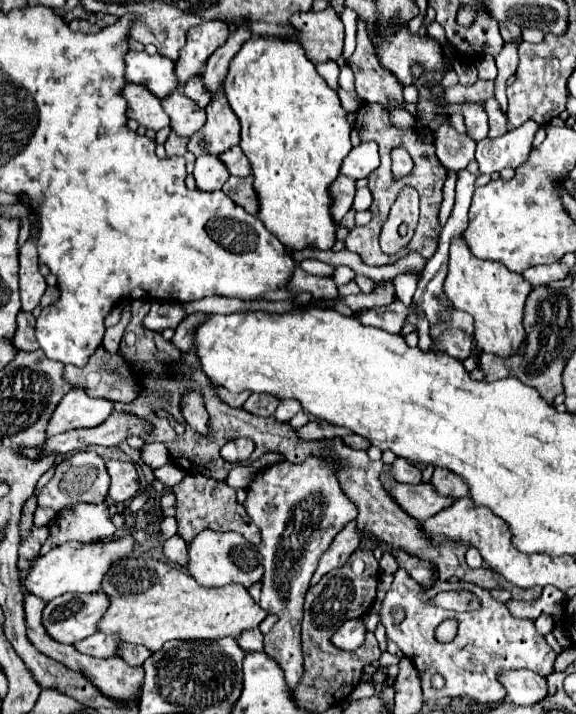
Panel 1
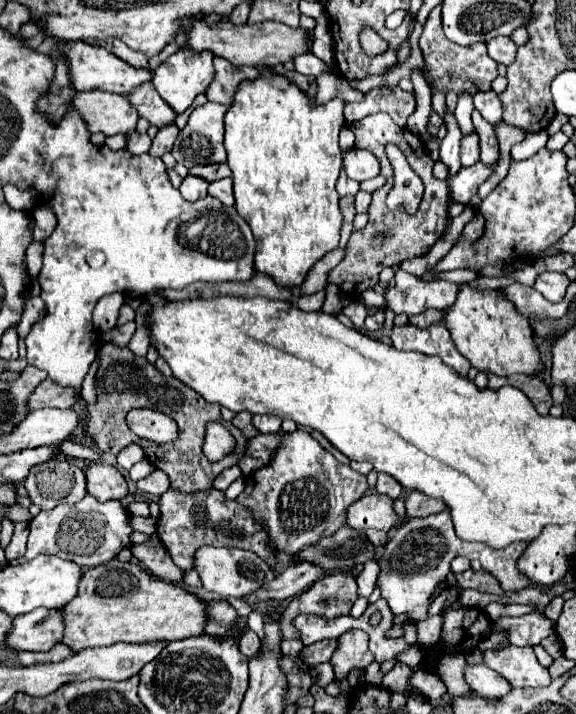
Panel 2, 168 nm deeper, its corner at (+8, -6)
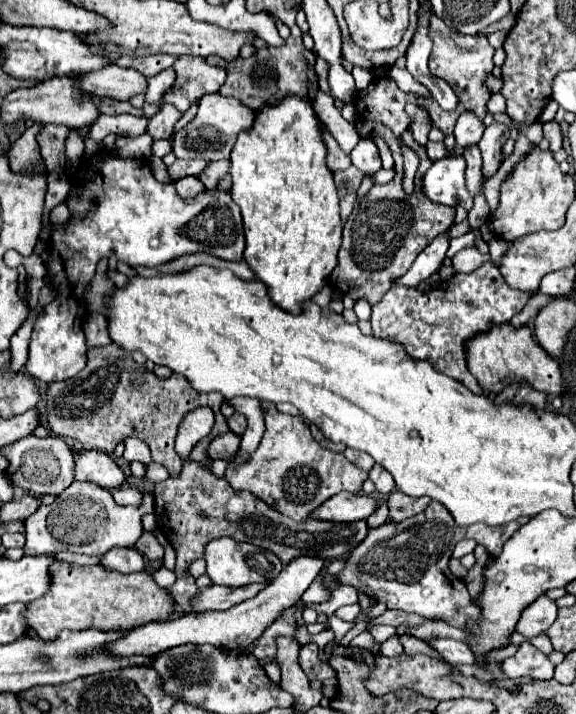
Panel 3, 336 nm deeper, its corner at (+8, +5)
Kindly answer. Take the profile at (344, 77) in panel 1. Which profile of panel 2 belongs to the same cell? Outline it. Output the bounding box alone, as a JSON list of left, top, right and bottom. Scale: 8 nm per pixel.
[294,52,328,76]

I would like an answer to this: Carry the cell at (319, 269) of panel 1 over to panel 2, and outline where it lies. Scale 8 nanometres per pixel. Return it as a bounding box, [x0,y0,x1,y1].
[322,284,342,316]

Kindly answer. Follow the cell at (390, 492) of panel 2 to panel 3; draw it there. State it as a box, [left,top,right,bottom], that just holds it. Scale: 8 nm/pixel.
[370,465,394,495]

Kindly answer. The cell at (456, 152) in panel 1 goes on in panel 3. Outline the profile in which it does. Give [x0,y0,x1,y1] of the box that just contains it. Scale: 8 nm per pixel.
[388,65,432,97]

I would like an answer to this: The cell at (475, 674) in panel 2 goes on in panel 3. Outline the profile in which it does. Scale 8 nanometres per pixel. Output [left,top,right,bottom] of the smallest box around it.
[430,639,478,665]

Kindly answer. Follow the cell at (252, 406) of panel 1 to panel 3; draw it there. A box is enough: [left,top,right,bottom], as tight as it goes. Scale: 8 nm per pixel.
[228,413,246,435]

